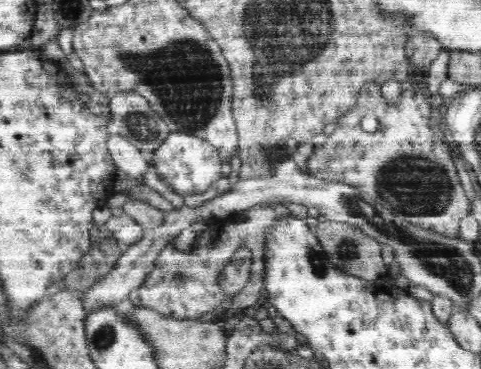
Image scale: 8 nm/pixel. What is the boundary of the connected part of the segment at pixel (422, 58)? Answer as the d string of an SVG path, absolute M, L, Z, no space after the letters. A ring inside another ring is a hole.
M421 31L414 32L406 44L407 57L416 72L429 68L442 49L437 37Z

